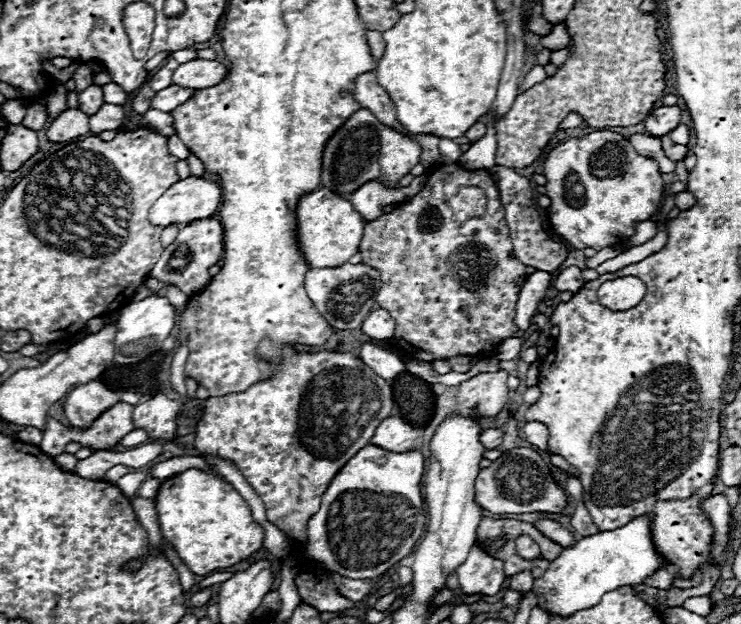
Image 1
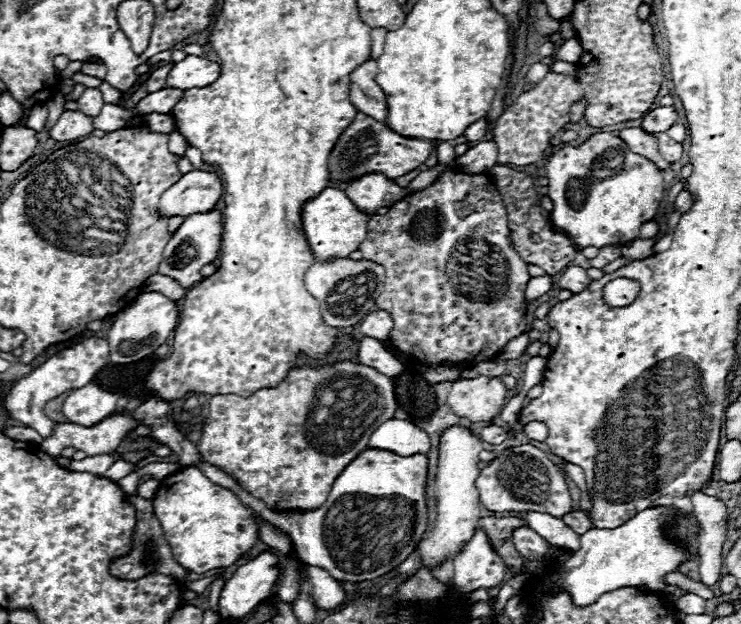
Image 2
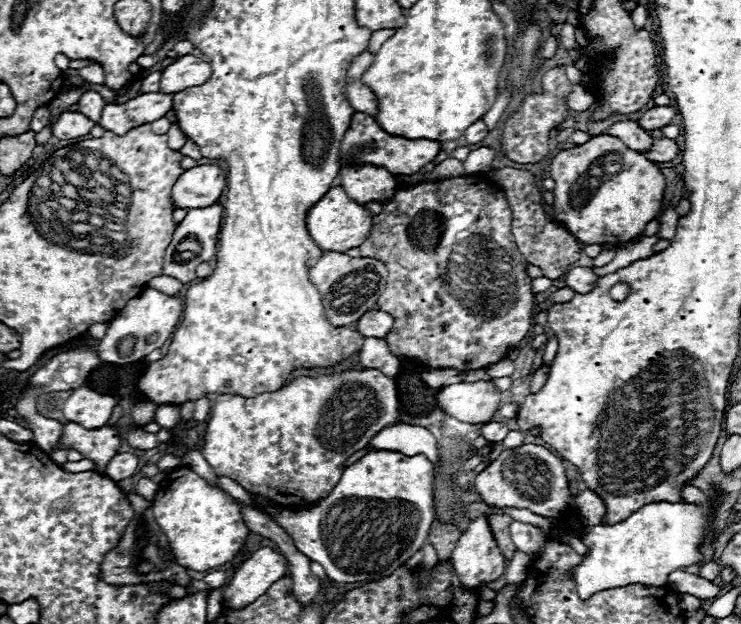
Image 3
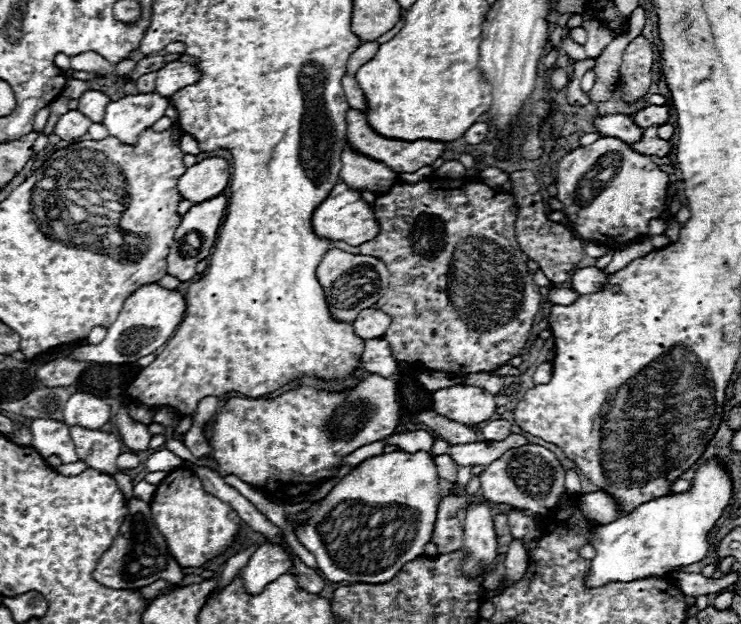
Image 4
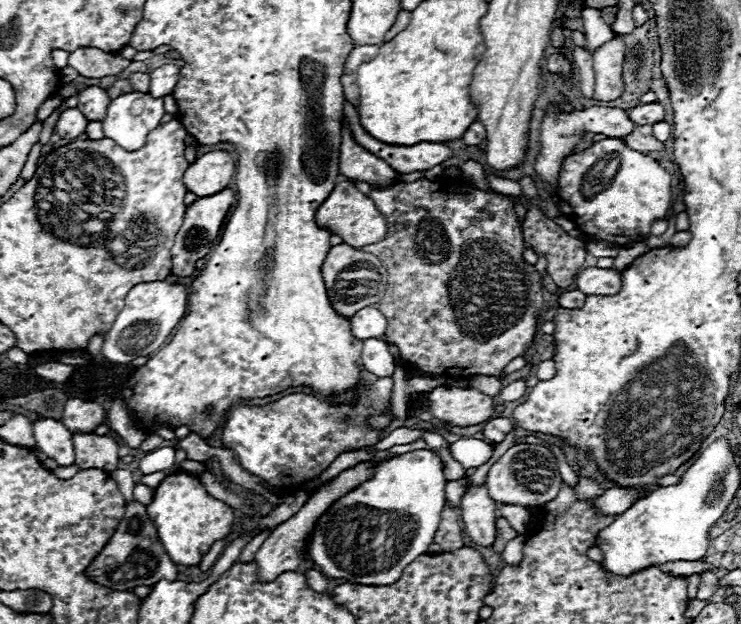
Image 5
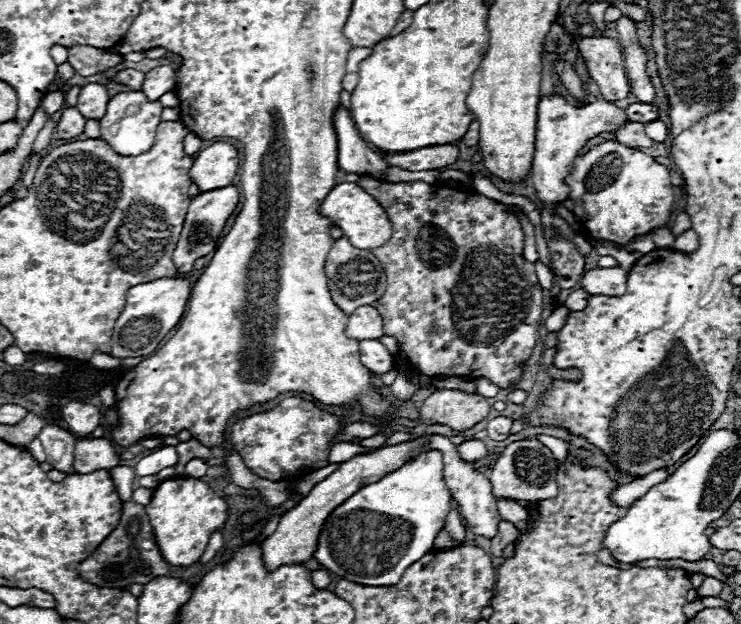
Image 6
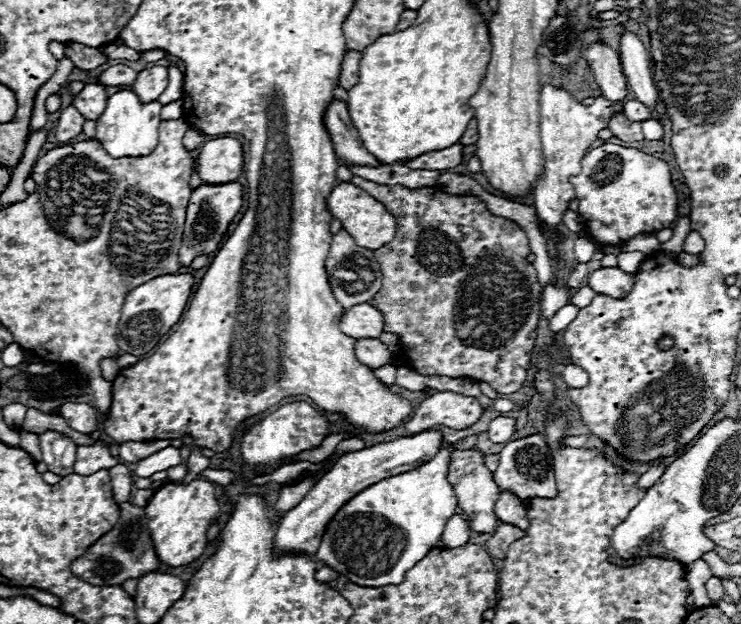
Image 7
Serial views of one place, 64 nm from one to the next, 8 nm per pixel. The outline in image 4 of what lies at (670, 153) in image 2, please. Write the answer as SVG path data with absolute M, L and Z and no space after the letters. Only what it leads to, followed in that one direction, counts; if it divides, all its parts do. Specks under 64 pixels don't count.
M654 126L652 128L646 128L644 130L644 140L638 142L638 144L634 144L632 148L636 152L644 154L644 156L658 156L658 158L664 158L664 156L668 156L672 152L670 140L662 140L658 136L658 132L656 132Z

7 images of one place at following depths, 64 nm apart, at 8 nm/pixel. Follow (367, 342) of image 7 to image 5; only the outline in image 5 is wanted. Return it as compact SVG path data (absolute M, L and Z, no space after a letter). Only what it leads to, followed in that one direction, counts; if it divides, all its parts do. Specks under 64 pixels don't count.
M382 338L364 340L364 346L362 346L362 366L368 372L372 372L372 374L376 374L380 378L394 374L396 360L394 360L394 356L388 350L386 340L382 340Z

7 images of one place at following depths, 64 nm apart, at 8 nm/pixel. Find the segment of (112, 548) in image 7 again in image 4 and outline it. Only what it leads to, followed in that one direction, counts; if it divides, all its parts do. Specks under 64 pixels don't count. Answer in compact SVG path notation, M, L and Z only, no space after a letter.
M130 498L128 500L128 510L130 510L130 518L126 522L126 526L130 524L128 532L120 532L120 538L126 538L126 546L130 548L130 552L112 552L112 548L108 548L96 570L94 570L94 578L108 586L108 588L116 588L116 590L126 590L126 588L142 588L148 586L156 580L168 580L172 584L182 584L184 580L184 572L182 566L174 560L174 556L168 550L168 544L162 536L162 532L156 528L156 524L152 522L152 512L150 512L150 504L140 500L140 498Z

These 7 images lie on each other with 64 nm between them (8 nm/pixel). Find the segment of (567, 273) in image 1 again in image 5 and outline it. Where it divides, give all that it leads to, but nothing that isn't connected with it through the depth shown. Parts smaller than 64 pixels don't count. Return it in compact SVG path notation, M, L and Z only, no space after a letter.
M596 266L586 268L576 276L574 284L586 296L590 296L590 294L604 294L604 296L616 294L616 292L620 292L620 272L596 268Z

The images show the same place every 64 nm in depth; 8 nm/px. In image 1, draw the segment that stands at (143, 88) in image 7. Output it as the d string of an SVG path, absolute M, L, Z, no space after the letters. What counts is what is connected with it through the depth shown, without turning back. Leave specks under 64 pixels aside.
M190 60L186 64L180 64L174 70L172 82L180 84L182 88L210 88L222 82L228 74L228 68L218 60Z

